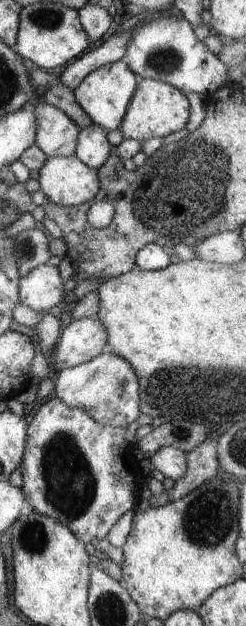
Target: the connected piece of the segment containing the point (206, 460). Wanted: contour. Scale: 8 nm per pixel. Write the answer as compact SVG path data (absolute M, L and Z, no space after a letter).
M211 436L194 450L190 451L187 456L188 470L183 478L176 480L174 488L166 492L170 500L179 500L187 496L192 490L198 489L204 482L208 482L218 476L219 459L217 458L217 444L219 441L213 440Z

